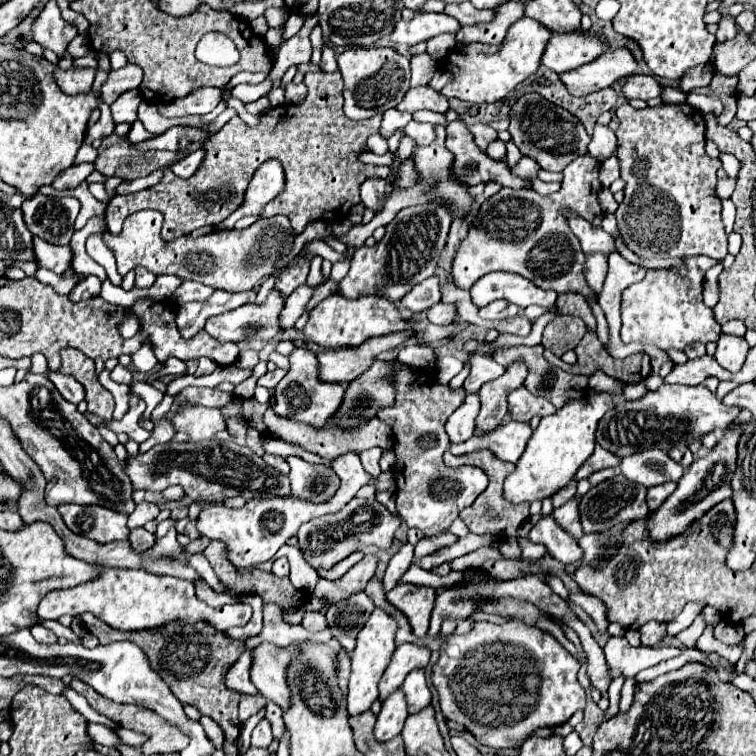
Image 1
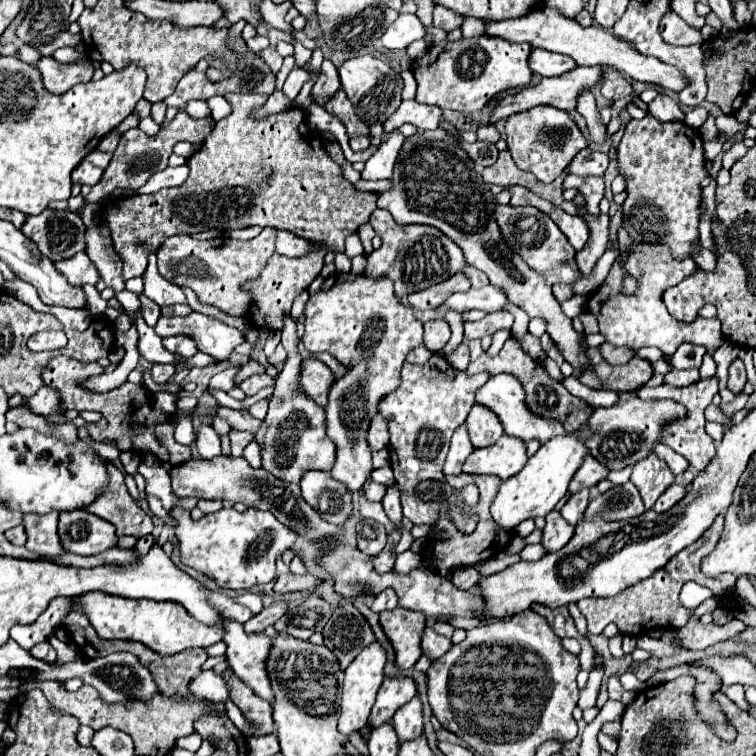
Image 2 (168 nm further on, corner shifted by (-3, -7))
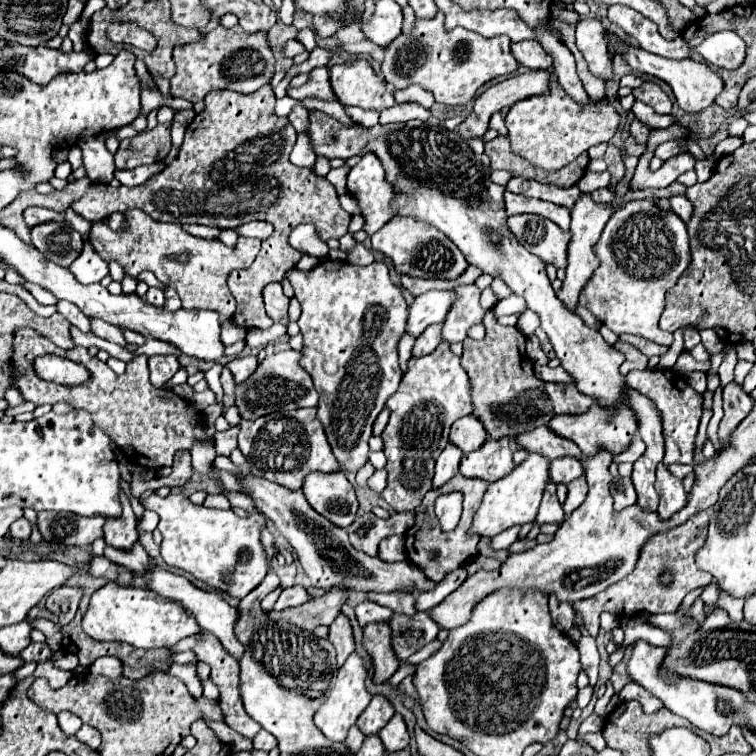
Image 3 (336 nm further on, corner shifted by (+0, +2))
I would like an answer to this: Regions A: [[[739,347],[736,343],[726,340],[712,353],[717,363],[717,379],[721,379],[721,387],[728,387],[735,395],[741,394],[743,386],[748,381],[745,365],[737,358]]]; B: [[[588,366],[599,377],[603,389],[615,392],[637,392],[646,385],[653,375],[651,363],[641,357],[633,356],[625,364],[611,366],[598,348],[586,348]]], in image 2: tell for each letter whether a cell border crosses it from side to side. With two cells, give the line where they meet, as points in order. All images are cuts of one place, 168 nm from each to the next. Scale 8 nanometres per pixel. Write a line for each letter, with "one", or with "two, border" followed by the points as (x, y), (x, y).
A: two, border (736, 357), (727, 367), (727, 386)
B: one

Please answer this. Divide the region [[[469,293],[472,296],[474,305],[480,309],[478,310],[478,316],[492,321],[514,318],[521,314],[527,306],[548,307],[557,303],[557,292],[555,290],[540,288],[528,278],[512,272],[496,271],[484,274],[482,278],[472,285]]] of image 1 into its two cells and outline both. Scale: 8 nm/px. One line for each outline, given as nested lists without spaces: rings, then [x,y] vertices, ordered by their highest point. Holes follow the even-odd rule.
[[[496,271],[484,274],[472,285],[469,293],[478,308],[489,306],[498,300],[506,300],[523,312],[527,306],[548,307],[557,303],[555,290],[540,288],[528,278],[512,272]]]
[[[498,300],[489,304],[489,306],[483,306],[479,308],[478,316],[482,319],[488,320],[502,320],[506,318],[514,318],[521,314],[518,306],[512,305],[511,302],[506,300]]]

